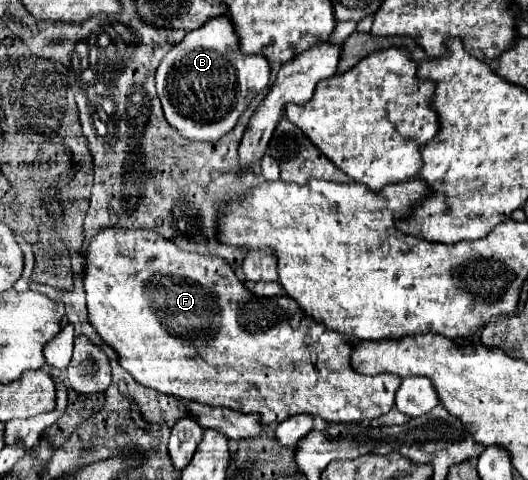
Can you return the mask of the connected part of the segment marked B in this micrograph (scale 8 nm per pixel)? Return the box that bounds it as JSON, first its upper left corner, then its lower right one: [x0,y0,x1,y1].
[156,17,270,141]

